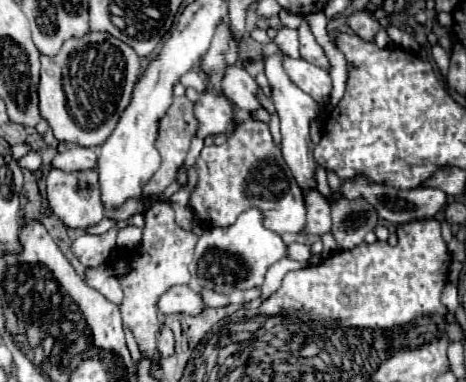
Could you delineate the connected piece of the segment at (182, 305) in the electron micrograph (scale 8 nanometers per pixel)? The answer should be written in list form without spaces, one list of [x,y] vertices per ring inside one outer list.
[[[173,286],[159,298],[161,314],[199,314],[203,308],[205,306],[201,302],[201,296],[189,286]]]

